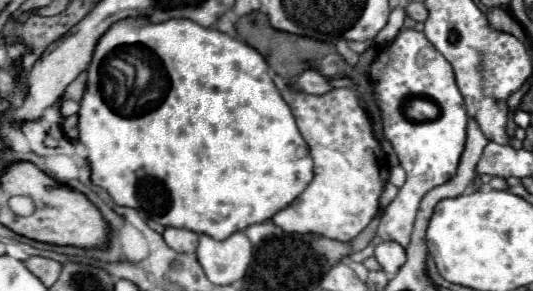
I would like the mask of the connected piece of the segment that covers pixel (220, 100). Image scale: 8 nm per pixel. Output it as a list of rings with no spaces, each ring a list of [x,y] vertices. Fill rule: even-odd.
[[[125,18],[115,22],[97,42],[87,68],[85,94],[79,102],[79,140],[87,148],[91,166],[91,182],[109,192],[119,206],[139,210],[137,182],[145,176],[157,178],[165,184],[171,200],[163,206],[163,214],[149,214],[155,222],[173,228],[187,228],[197,234],[207,234],[215,240],[229,238],[233,232],[269,220],[275,212],[291,204],[313,178],[313,160],[309,146],[301,138],[291,108],[275,88],[274,77],[263,56],[219,32],[205,28],[187,18],[171,18],[167,22],[147,22],[147,18]],[[143,44],[151,48],[163,62],[169,74],[169,88],[151,92],[153,104],[143,106],[143,116],[123,118],[109,110],[99,94],[97,68],[101,60],[117,46]]]

